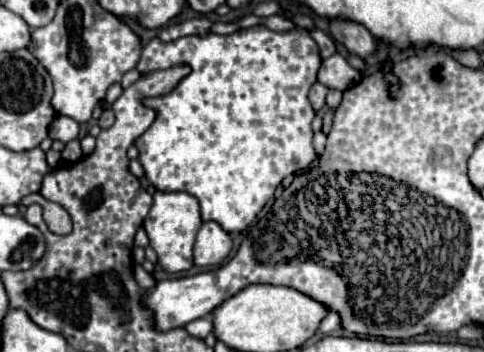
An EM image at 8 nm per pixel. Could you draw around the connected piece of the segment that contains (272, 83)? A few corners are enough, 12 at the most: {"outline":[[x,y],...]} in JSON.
{"outline":[[300,27],[154,37],[188,63],[134,141],[158,191],[244,231],[316,159]]}

